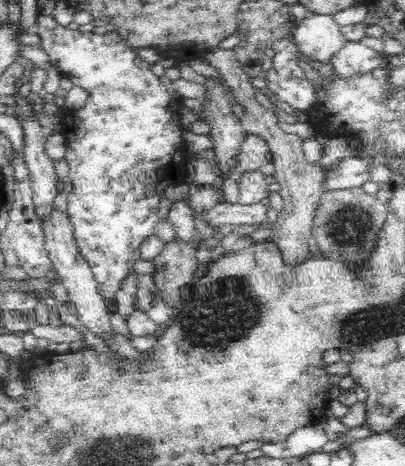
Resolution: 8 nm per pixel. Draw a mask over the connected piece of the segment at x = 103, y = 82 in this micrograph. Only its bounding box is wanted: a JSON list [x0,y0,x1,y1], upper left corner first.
[36,16,187,314]

